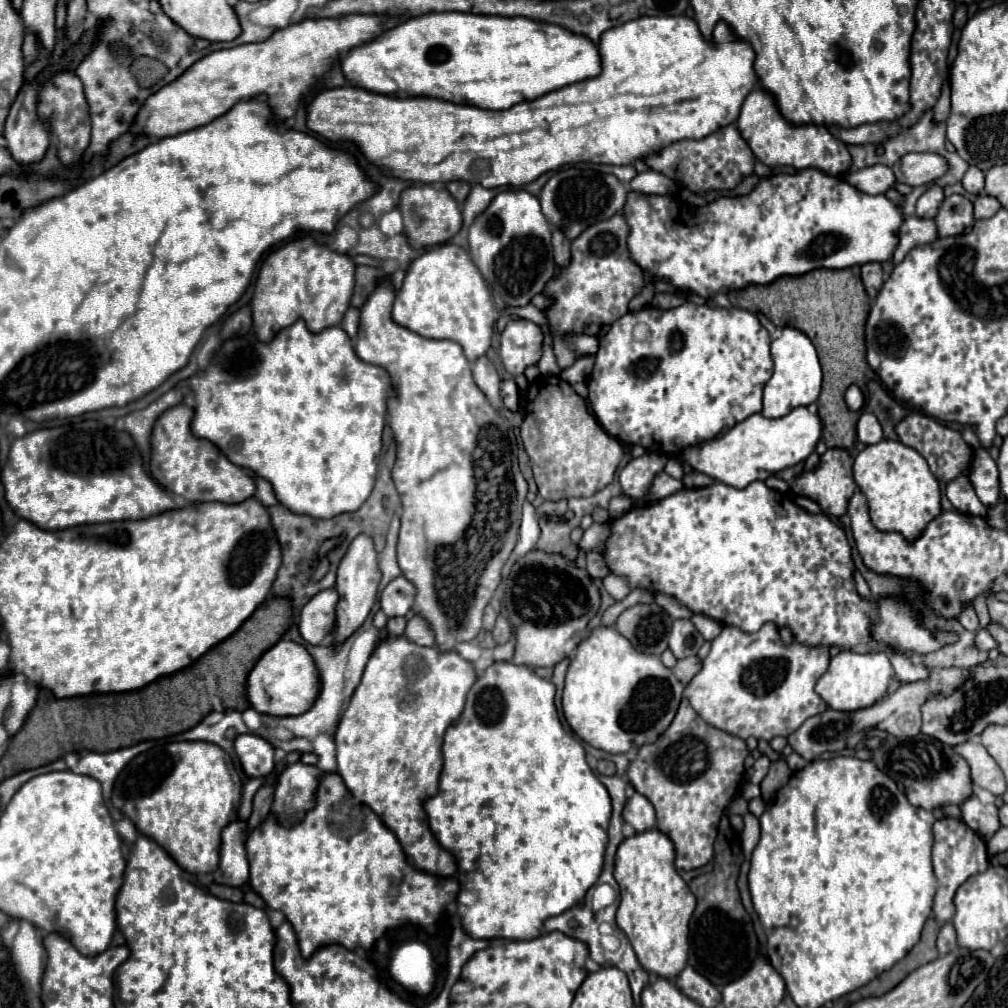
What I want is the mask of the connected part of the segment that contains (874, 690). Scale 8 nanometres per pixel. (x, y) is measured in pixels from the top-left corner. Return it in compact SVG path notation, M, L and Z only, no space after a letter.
M841 651L831 659L829 669L817 681L815 691L823 697L823 701L837 711L857 711L877 703L885 693L893 679L893 667L889 657L881 651L877 653L855 653L855 651Z

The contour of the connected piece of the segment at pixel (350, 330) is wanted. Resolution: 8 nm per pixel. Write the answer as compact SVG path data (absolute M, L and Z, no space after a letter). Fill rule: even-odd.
M351 307L347 313L345 313L345 317L343 317L343 323L341 323L341 327L347 331L347 335L355 341L357 339L357 331L359 331L359 309L355 309L355 307Z

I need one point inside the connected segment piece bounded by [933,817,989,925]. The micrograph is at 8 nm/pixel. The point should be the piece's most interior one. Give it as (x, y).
(958, 853)

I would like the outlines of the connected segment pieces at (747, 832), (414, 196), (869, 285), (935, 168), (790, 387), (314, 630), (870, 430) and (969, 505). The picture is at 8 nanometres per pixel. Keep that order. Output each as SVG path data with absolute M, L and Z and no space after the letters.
M747 813L743 819L745 819L745 829L741 833L741 845L743 845L745 859L751 859L751 853L757 845L757 837L759 837L759 819L753 817L751 813Z
M431 185L407 187L401 193L397 209L403 215L403 233L417 249L445 243L461 229L461 209L447 189L433 189Z
M865 263L861 267L861 279L865 285L865 291L871 299L877 297L881 285L883 285L883 269L879 263Z
M907 153L895 165L897 181L907 185L929 185L949 171L949 163L937 153Z
M785 327L781 337L771 343L771 357L775 367L773 377L765 385L761 413L765 417L783 417L799 405L815 403L821 391L821 365L811 339L799 329Z
M325 589L317 593L301 611L299 631L305 641L319 645L335 631L335 607L339 601L337 589Z
M863 413L859 417L859 423L857 423L857 439L865 445L873 445L873 443L879 443L883 439L883 431L881 431L881 425L877 421L877 417L873 413Z
M959 475L955 481L951 481L947 485L947 497L949 497L951 505L961 513L979 515L979 517L983 517L987 513L985 505L981 505L979 497L975 495L975 489L971 487L971 483L965 475Z

